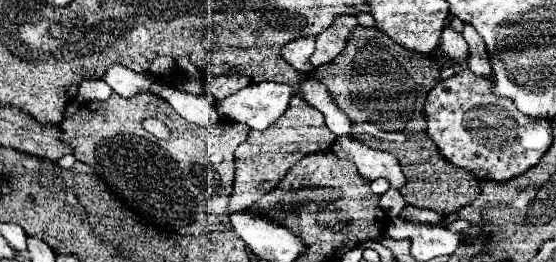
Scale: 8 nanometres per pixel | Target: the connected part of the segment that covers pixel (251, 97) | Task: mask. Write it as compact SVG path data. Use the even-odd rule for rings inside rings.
M267 81L251 83L249 87L241 89L241 93L219 101L217 111L221 117L245 123L251 129L265 129L283 115L289 99L291 89L288 85Z

